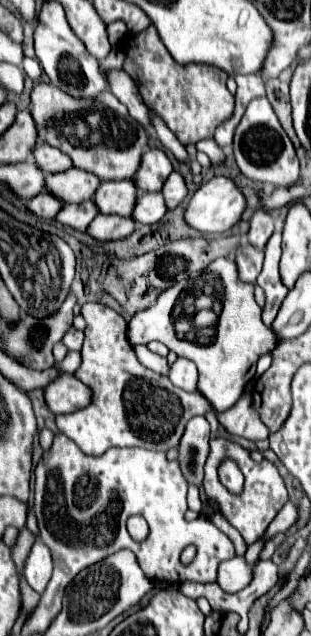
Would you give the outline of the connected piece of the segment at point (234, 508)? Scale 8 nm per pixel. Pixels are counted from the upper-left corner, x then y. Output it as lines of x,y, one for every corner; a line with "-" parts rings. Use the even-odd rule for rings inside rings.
213,438
211,440
211,454
209,454
207,464
205,464
205,482
203,482
203,486
205,486
207,500
217,502
219,512
229,520
229,524
233,524
241,532
241,536
245,538
247,544
253,544
257,538
261,538
265,534
271,520
277,516
277,512
289,500
285,482
283,482
279,470
269,460
263,460
261,464
257,464
243,446
239,446
231,440
225,440
225,438
-
223,458
233,458
239,464
239,468
243,470
245,488
243,488
241,494
227,492
227,488
217,478
217,466
221,464

